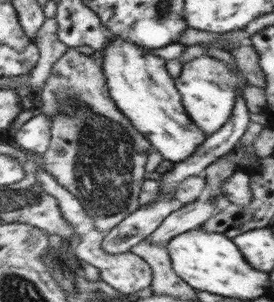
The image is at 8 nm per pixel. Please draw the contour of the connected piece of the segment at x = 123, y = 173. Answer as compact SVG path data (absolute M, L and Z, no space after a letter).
M67 48L66 53L53 65L51 75L49 75L45 86L35 90L35 101L37 107L41 109L41 115L49 117L52 122L50 146L40 157L42 168L54 177L59 186L65 187L65 190L69 191L81 201L85 211L87 211L87 214L89 214L89 217L93 220L95 228L107 233L109 230L113 229L113 227L119 225L127 215L139 208L139 196L142 191L145 175L147 174L145 172L145 163L147 161L148 153L153 149L152 145L140 131L133 128L129 119L126 119L125 115L122 115L121 111L118 111L115 101L109 96L106 87L106 78L104 77L100 61L93 59L91 56L87 57L87 55L79 53L75 48Z

